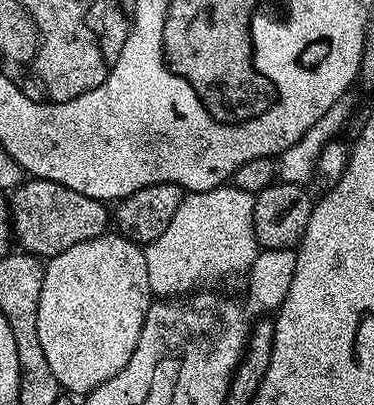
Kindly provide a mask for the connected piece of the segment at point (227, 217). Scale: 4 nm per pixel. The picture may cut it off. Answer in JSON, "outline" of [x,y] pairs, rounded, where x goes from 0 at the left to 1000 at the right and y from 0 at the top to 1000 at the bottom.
{"outline":[[[623,452],[532,477],[500,474],[449,563],[422,588],[388,598],[404,726],[422,738],[465,738],[532,709],[570,706],[570,694],[612,674],[666,667],[695,622],[676,519],[679,479],[642,472]]]}

